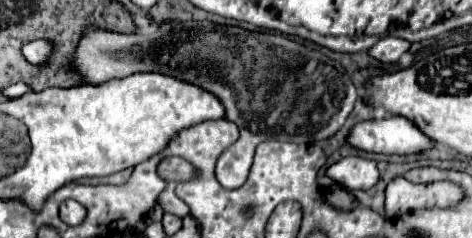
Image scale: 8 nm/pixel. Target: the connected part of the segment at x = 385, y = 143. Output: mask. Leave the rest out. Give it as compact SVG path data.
M386 116L382 120L366 120L358 122L346 142L364 152L372 154L420 154L432 148L430 138L408 118L402 116Z

